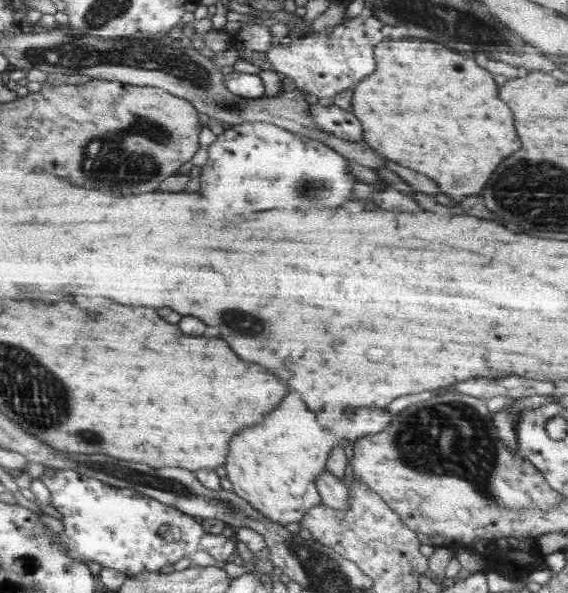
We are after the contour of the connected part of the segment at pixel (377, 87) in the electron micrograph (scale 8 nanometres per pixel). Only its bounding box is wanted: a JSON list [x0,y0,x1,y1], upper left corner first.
[352,39,521,201]

